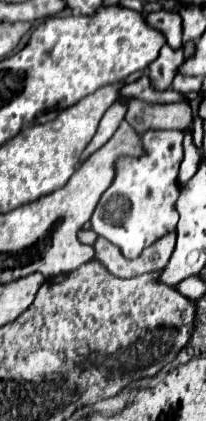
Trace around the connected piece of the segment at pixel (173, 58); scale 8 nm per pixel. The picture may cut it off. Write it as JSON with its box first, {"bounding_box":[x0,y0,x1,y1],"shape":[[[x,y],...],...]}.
{"bounding_box":[149,44,183,90],"shape":[[[167,44],[161,48],[157,60],[153,60],[149,64],[149,78],[153,88],[157,90],[167,90],[175,78],[175,74],[179,72],[181,64],[183,64],[183,50],[181,52],[173,52],[173,48],[169,48]]]}

